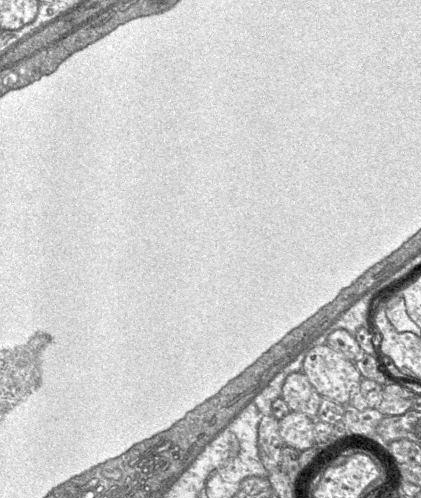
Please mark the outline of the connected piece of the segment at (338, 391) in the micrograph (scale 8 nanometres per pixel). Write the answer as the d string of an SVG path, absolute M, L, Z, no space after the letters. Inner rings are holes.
M328 344L308 353L302 372L323 398L342 405L348 404L363 379L355 362Z

